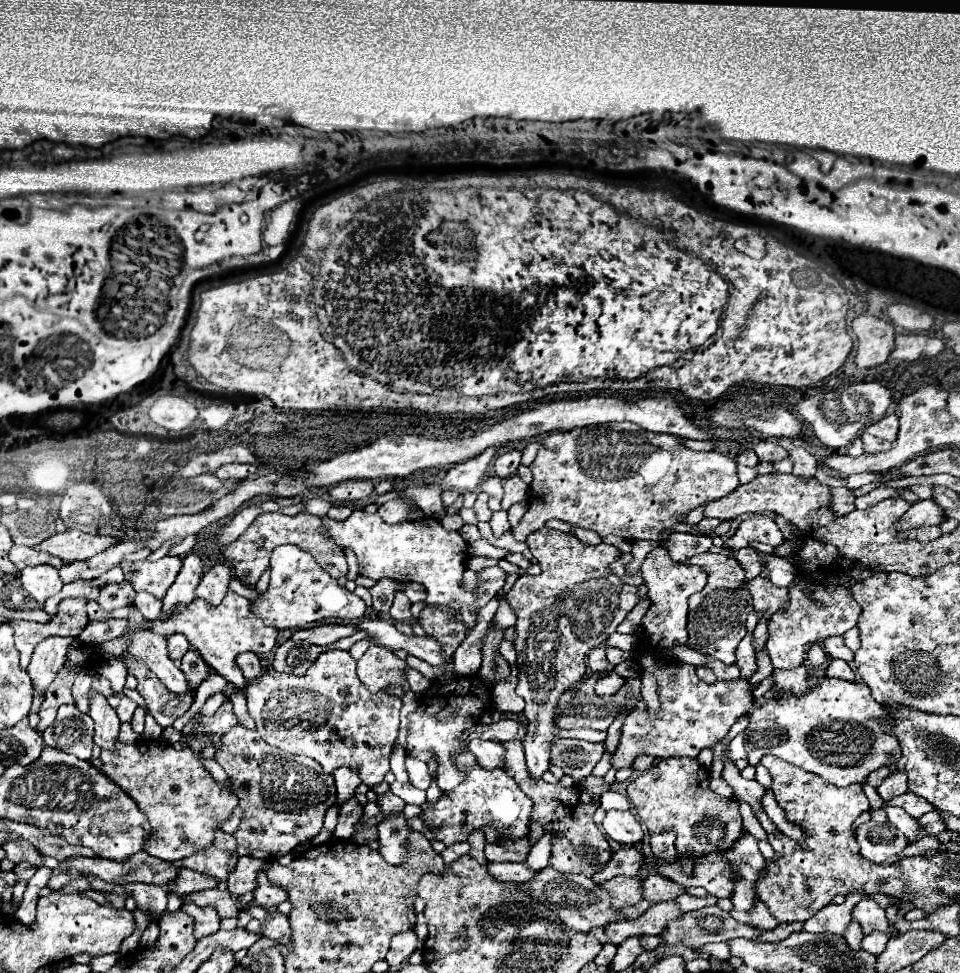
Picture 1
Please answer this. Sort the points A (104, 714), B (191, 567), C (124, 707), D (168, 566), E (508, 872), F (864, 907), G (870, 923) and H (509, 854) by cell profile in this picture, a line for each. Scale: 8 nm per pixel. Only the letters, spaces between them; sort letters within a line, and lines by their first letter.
A
B
C
D
E
F G
H

